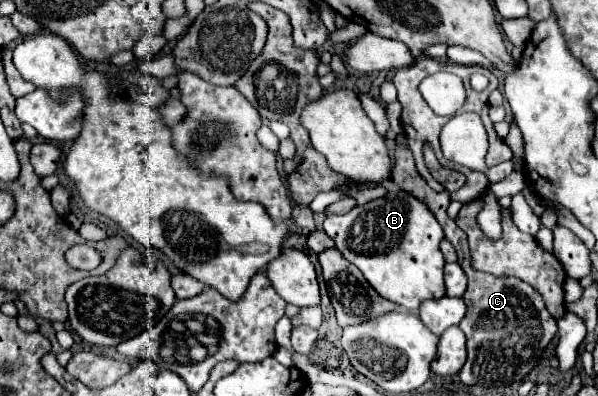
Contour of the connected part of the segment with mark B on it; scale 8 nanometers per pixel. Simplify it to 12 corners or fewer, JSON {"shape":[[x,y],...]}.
{"shape":[[400,191],[324,231],[388,301],[446,295],[444,233]]}

